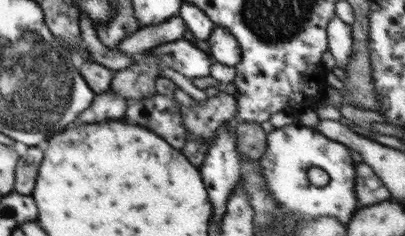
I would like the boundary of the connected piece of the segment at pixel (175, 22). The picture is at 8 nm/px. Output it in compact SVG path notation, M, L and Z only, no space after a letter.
M174 16L168 22L140 28L138 31L125 35L115 49L128 57L138 57L144 55L147 50L183 39L186 29L181 17Z

